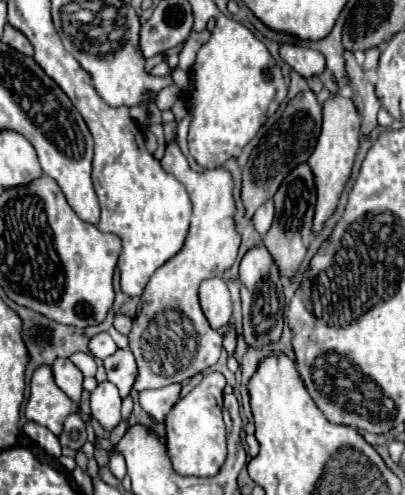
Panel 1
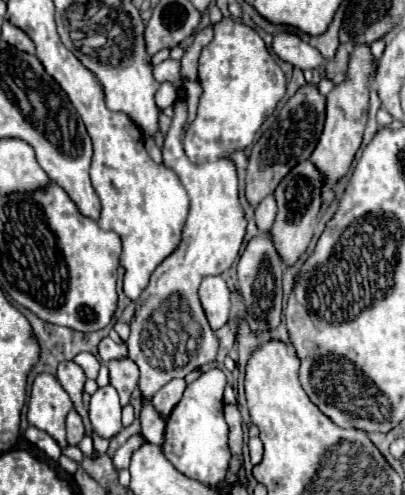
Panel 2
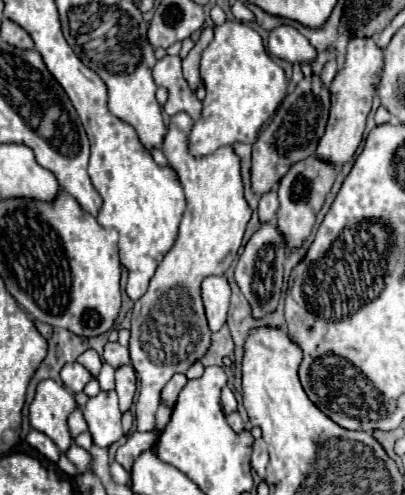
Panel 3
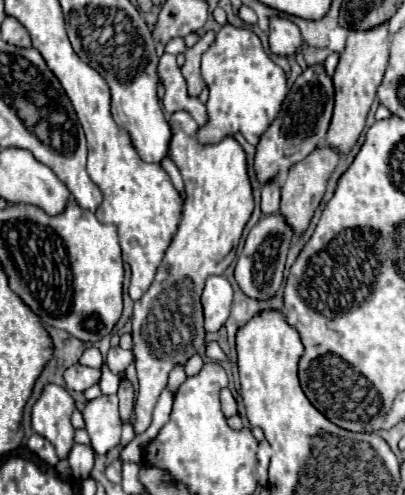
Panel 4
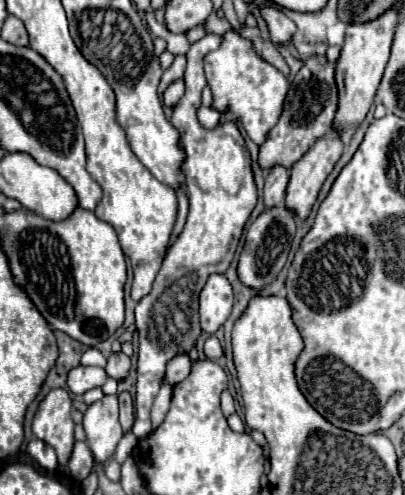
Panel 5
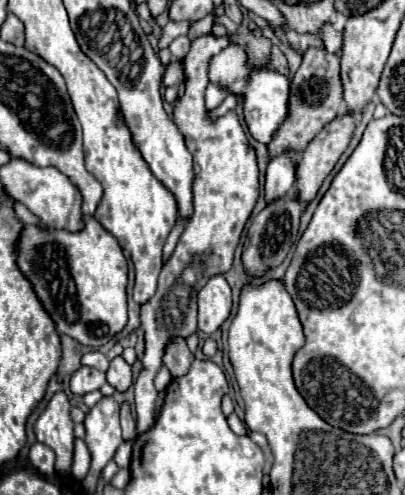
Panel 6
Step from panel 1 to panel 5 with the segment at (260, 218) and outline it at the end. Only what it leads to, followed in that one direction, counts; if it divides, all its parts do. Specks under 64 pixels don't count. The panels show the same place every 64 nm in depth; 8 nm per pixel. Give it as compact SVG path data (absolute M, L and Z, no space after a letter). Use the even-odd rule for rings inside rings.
M280 164L270 168L270 172L266 176L266 184L264 184L264 206L266 208L272 208L272 206L284 202L288 180L290 180L288 168L284 168Z

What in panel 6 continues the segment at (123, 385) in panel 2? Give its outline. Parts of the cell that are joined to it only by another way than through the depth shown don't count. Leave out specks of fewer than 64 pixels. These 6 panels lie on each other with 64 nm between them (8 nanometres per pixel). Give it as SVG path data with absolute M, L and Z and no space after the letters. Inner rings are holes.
M122 404L122 408L120 408L120 422L122 422L124 440L134 440L134 438L138 436L138 432L136 432L136 422L134 422L134 418L130 416L128 404Z

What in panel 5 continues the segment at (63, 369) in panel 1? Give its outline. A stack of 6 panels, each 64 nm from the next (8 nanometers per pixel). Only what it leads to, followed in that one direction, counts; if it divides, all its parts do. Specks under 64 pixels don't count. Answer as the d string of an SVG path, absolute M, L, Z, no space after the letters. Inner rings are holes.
M78 366L68 374L68 388L74 394L84 394L92 388L100 388L106 382L104 368L90 368L90 366Z

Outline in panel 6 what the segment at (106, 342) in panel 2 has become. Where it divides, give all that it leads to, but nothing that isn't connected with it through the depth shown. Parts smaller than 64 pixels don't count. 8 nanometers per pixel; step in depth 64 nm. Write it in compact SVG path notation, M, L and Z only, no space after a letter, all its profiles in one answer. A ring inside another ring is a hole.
M116 356L110 362L110 368L108 368L106 376L108 376L108 384L114 386L116 392L126 392L132 384L132 370L122 356Z

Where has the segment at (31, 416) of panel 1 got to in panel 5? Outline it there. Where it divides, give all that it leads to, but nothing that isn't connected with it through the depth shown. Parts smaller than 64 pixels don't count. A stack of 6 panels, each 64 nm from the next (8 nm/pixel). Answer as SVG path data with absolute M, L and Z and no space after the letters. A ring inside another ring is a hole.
M56 388L38 406L32 422L32 432L36 434L36 438L56 450L60 468L68 464L74 448L74 422L70 418L70 410L70 396L66 394L66 390Z

